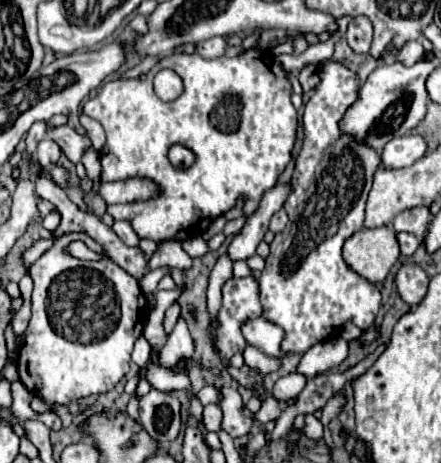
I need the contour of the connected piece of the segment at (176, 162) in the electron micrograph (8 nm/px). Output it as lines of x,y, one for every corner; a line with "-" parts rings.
174,145
170,149
168,157
170,157
170,161
172,161
172,165
176,169
186,169
186,167
190,167
194,163
194,153
190,149
182,147
182,145

